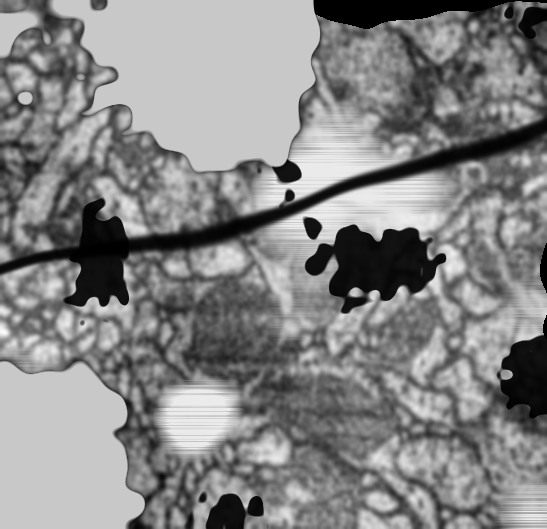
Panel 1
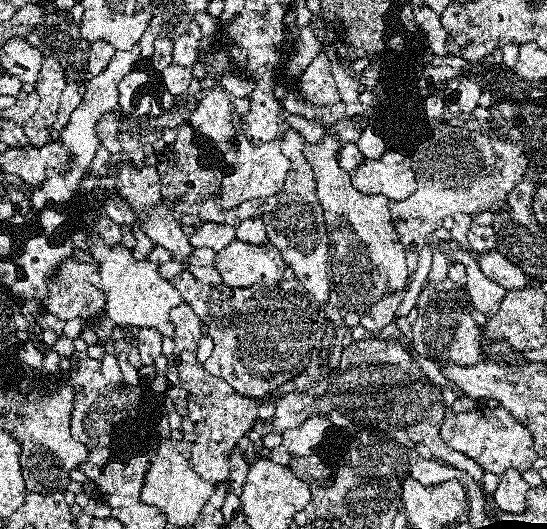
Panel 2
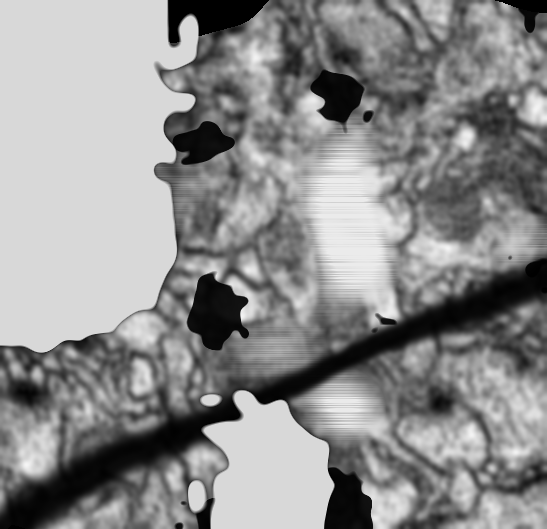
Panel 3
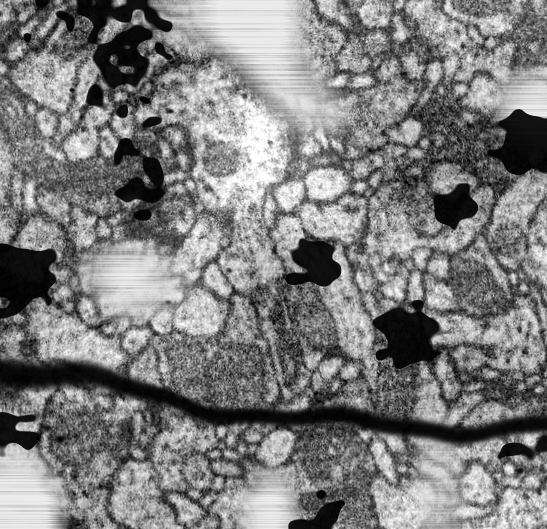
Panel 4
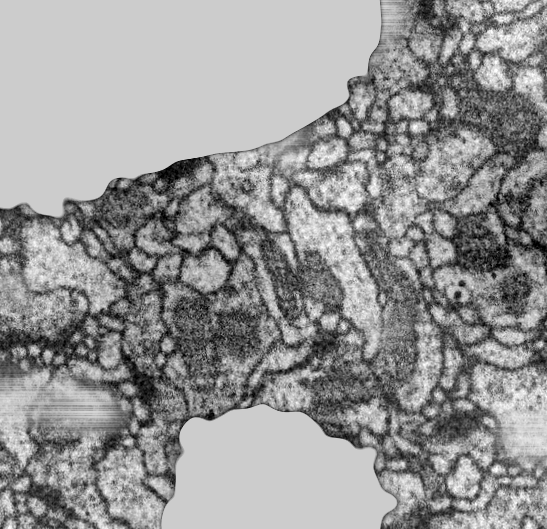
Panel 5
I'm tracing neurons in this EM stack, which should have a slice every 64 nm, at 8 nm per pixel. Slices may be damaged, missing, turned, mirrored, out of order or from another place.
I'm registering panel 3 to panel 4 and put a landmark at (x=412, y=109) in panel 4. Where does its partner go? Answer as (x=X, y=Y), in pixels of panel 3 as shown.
(x=464, y=115)

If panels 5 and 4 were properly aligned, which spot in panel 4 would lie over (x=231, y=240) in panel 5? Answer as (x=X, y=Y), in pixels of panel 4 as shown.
(x=226, y=280)

